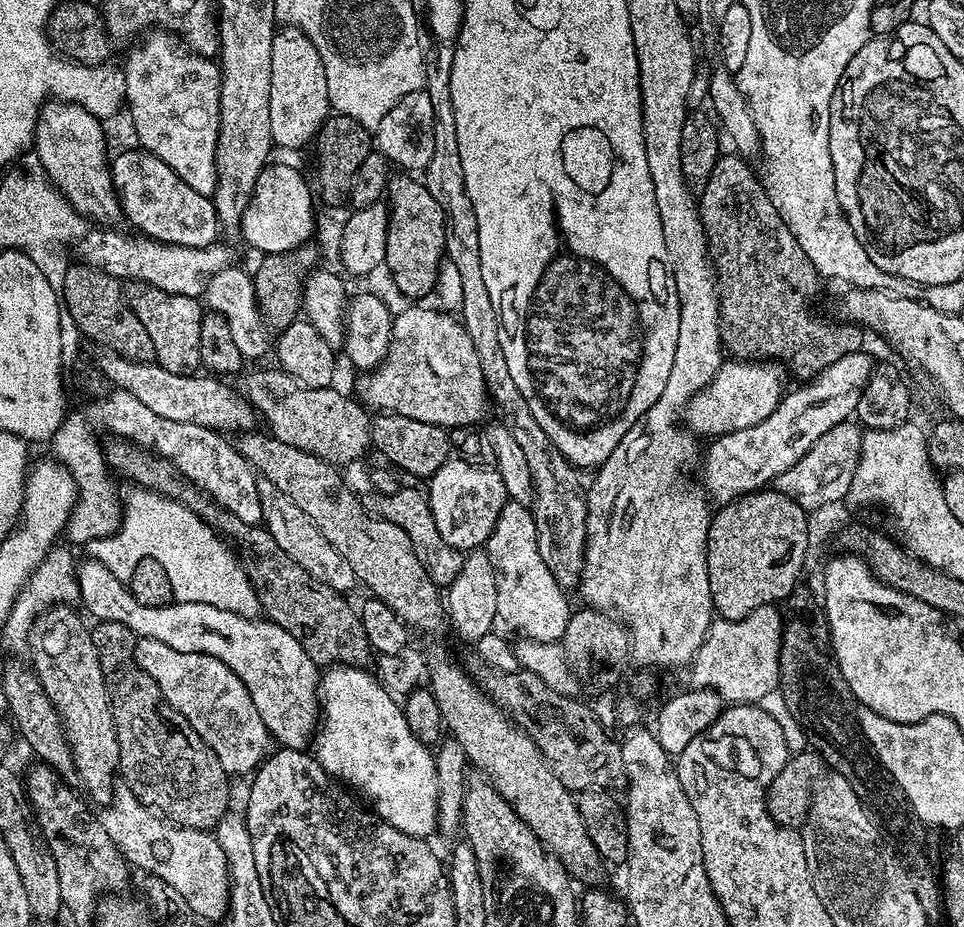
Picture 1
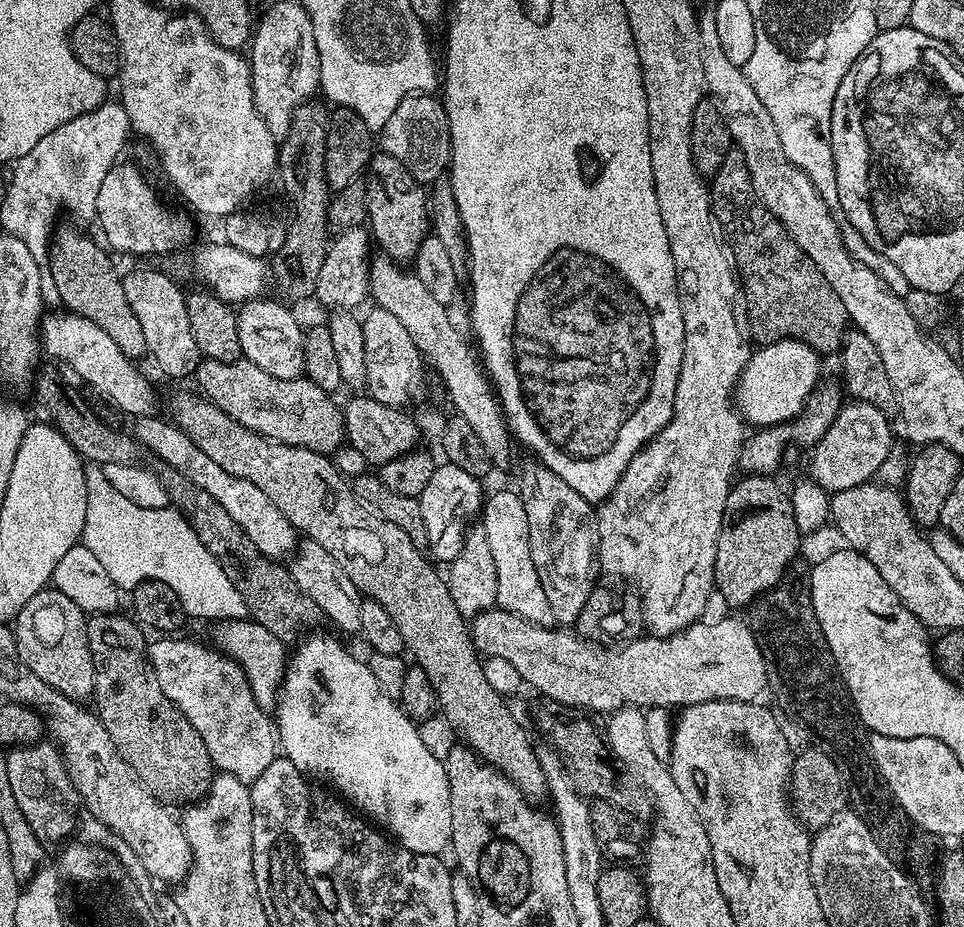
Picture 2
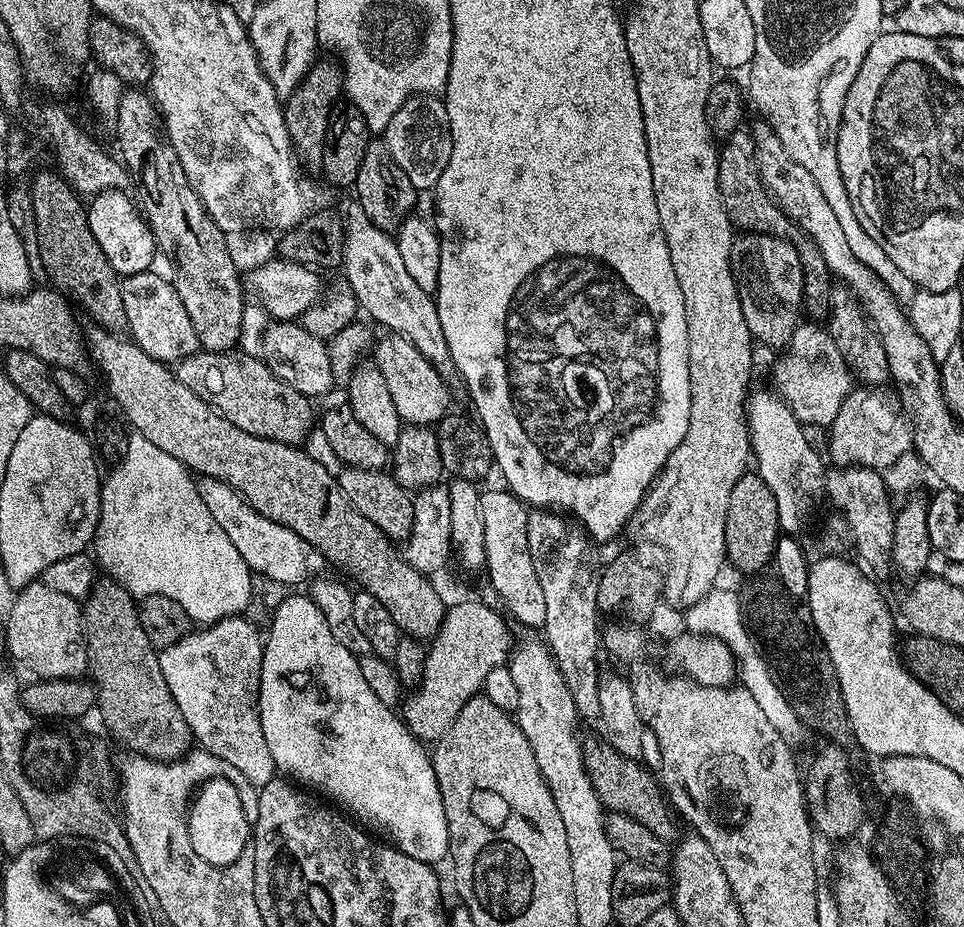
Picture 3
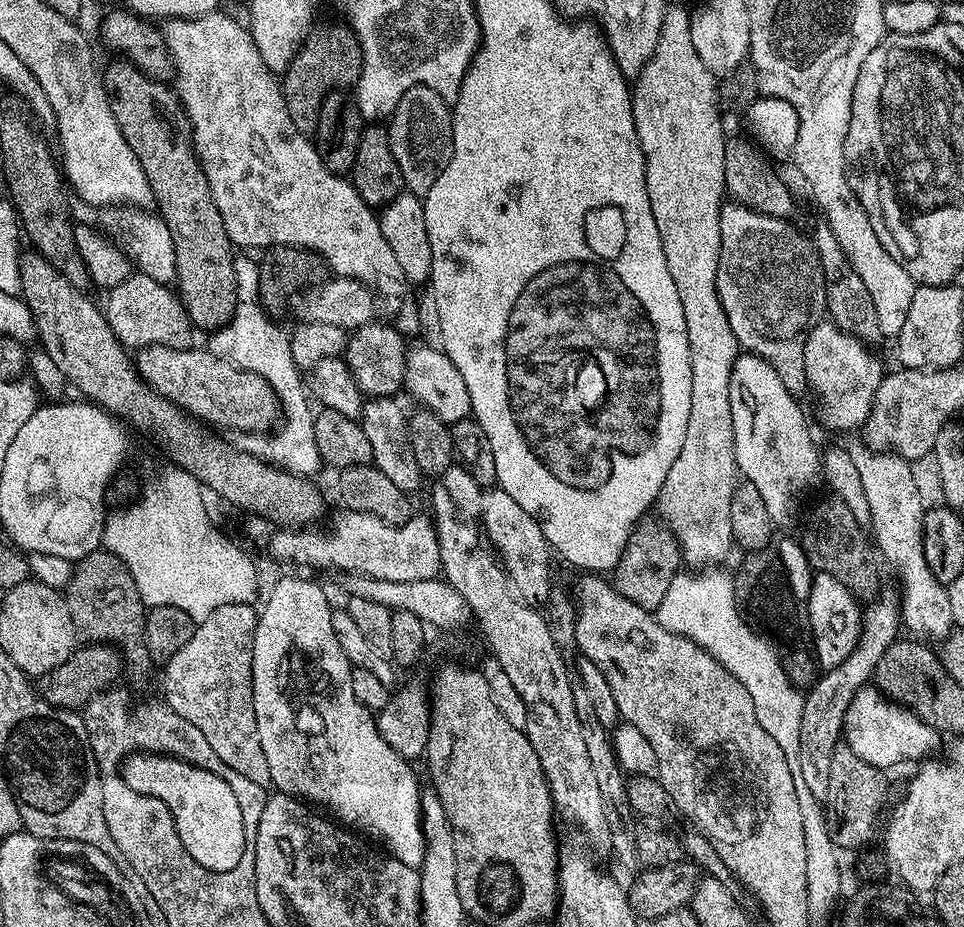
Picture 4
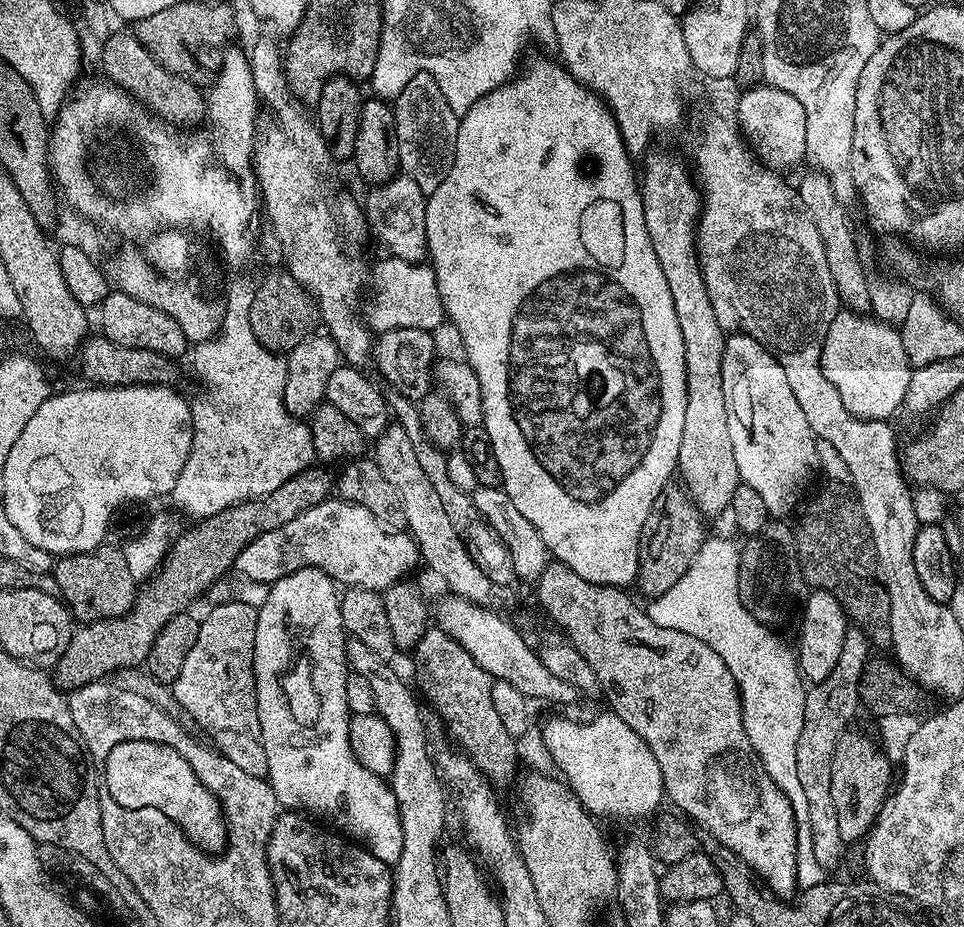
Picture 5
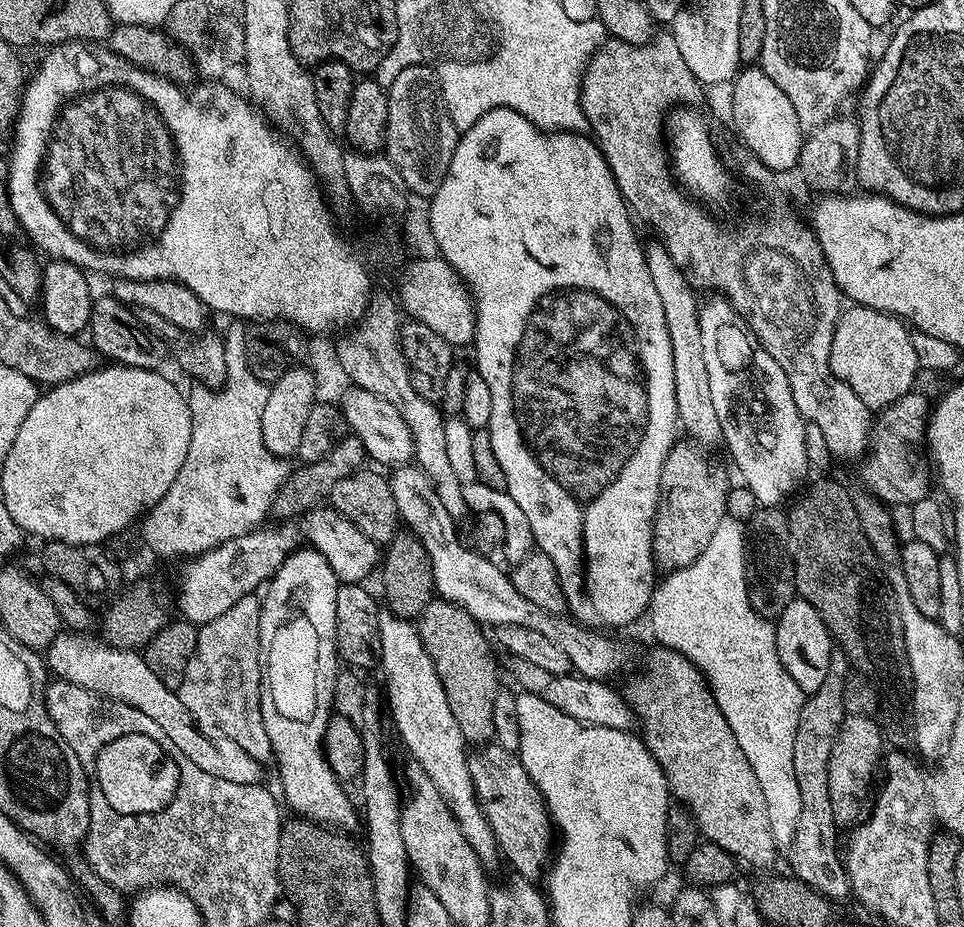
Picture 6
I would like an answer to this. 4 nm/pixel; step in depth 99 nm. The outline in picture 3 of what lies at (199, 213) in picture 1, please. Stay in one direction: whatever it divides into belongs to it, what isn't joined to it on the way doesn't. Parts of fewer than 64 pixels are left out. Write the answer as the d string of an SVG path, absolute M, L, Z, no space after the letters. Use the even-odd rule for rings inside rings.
M113 190L93 195L87 205L90 234L94 234L94 242L102 246L102 254L106 254L110 266L121 278L149 271L153 267L152 259L158 256L156 239L148 221L138 211L134 200L133 204L125 191Z

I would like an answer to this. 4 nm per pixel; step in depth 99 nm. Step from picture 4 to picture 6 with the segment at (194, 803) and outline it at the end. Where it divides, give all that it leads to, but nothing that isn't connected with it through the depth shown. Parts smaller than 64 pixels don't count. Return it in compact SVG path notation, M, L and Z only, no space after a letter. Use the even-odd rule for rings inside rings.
M126 734L122 738L114 738L114 742L96 754L94 783L102 786L106 802L110 802L118 814L137 816L160 812L174 798L179 781L180 771L171 751L154 742L154 738L146 738L146 734Z

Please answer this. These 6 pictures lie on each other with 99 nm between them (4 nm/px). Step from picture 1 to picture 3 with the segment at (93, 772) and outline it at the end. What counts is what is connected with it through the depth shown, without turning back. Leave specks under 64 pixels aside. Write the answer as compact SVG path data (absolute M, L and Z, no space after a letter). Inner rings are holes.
M33 582L25 584L19 589L20 592L16 596L16 601L12 604L12 609L8 612L8 625L4 628L4 640L8 643L8 652L21 664L24 668L29 668L33 672L33 677L42 680L75 680L83 677L88 672L88 645L84 642L84 618L82 615L81 605L74 598L70 598L66 594L58 594L58 590L50 590L50 586L46 586L42 582Z

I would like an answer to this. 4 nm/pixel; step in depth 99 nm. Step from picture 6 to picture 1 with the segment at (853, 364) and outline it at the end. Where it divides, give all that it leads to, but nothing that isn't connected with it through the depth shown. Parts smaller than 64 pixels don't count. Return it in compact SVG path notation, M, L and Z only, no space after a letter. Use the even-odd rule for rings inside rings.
M725 359L718 374L686 405L686 424L697 437L715 438L746 426L758 426L762 418L770 418L785 394L786 372L776 362L749 362Z

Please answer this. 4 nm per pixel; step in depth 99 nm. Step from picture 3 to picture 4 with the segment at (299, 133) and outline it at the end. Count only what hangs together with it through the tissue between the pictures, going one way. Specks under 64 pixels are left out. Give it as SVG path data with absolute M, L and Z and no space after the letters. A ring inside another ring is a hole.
M317 23L298 50L294 62L282 73L282 91L290 122L298 126L302 135L311 137L320 121L322 102L328 93L351 89L364 69L362 46L347 23Z

